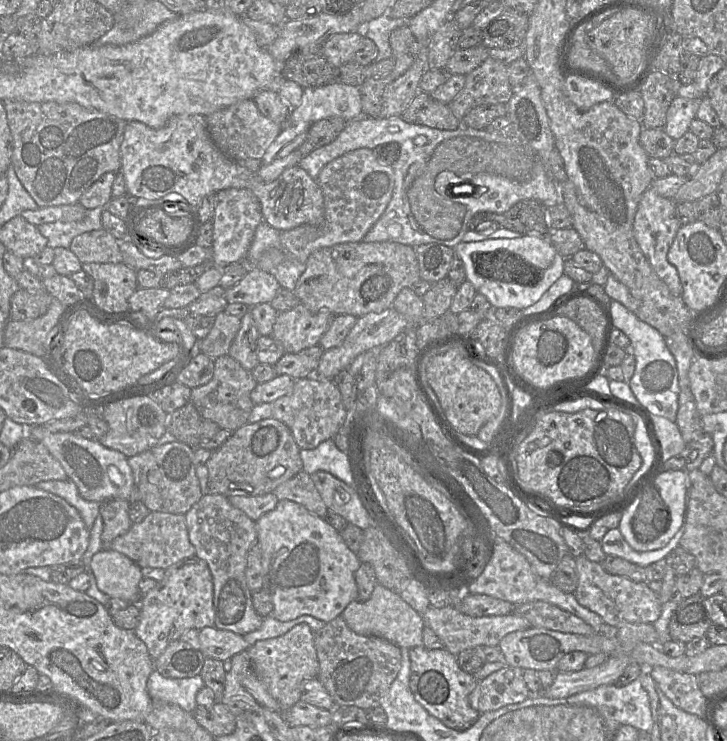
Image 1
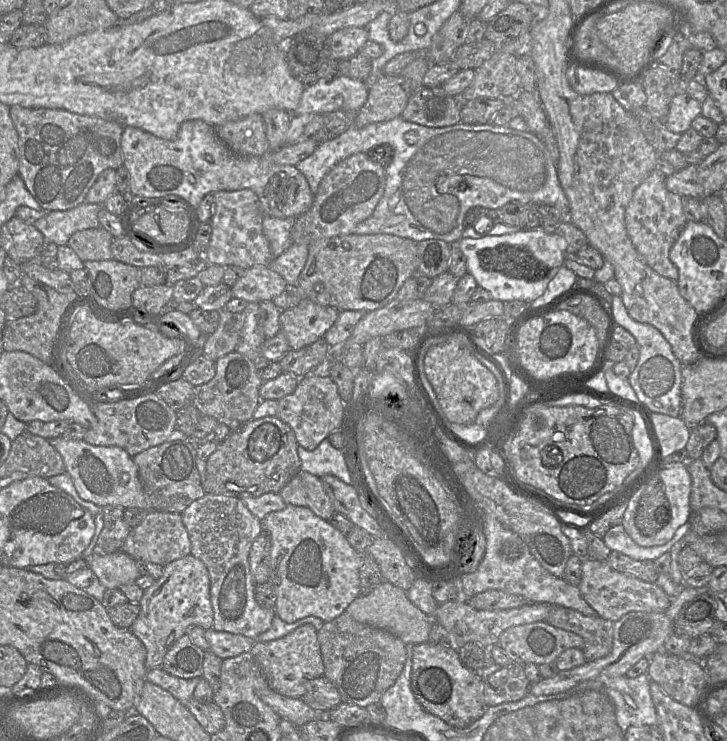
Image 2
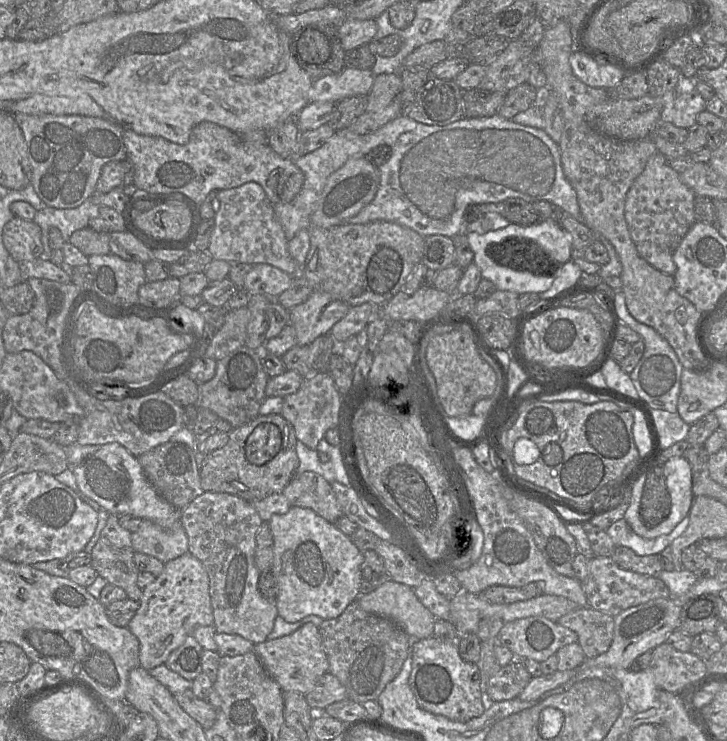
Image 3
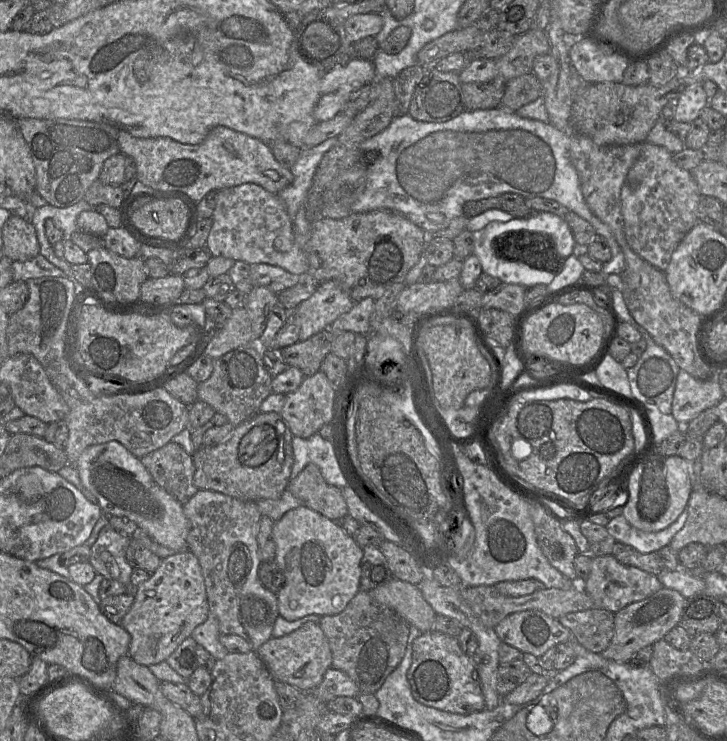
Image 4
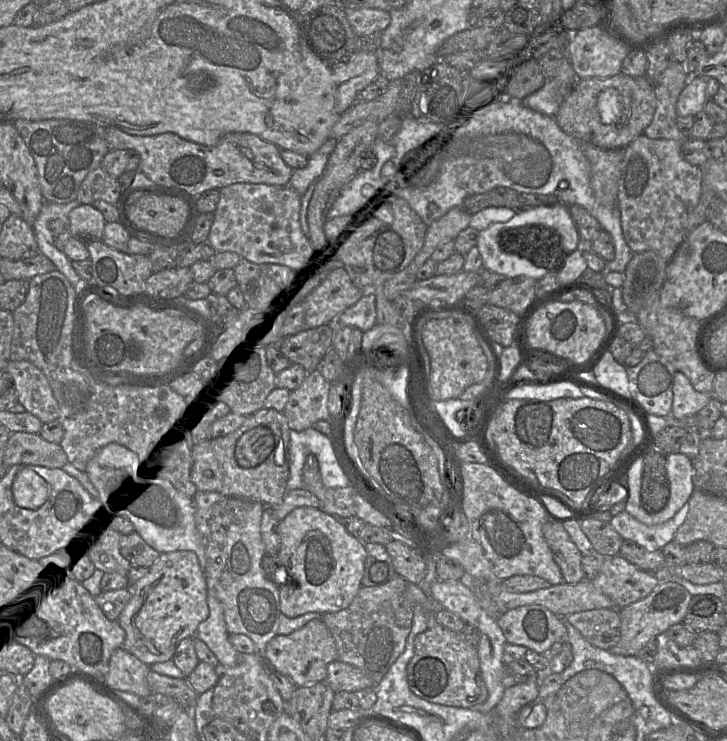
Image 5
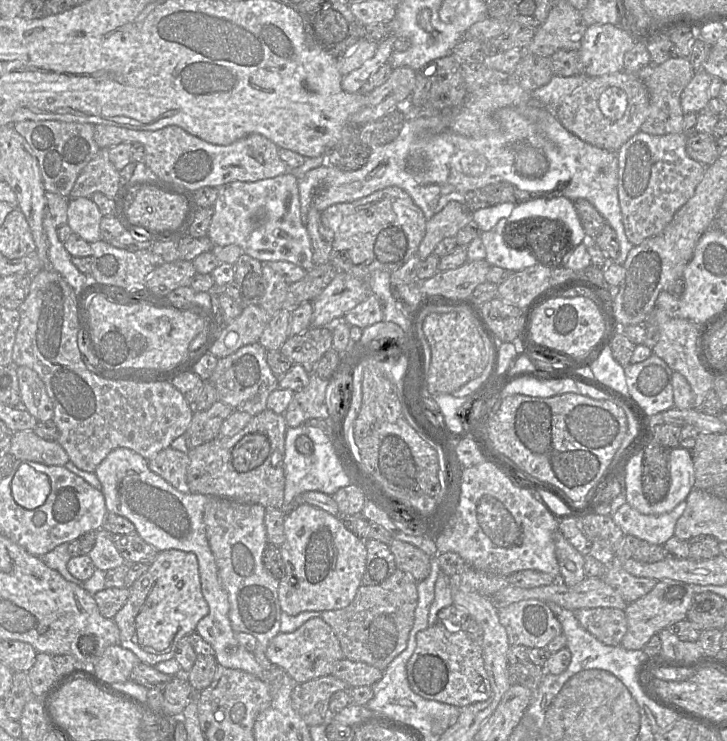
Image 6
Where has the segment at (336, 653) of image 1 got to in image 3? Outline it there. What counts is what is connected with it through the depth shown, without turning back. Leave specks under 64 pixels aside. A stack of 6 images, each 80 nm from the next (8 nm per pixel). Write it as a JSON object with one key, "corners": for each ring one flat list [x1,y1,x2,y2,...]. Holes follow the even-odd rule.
{"corners":[[357,600,352,602,339,617,323,620,319,632,329,663,328,672,345,687,348,699,359,704,370,700,377,701,386,685,400,673,408,656,410,636,392,620,362,610]]}

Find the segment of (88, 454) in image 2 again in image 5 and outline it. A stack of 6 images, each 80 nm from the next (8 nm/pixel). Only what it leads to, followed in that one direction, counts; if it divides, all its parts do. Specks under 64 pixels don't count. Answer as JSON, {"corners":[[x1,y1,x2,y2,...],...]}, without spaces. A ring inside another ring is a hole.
{"corners":[[112,442,101,448,87,463,85,472,98,488,108,513,127,517,135,524,136,532,159,553,193,551,202,571,206,555,195,523,195,504,188,497,154,475,145,459,123,445]]}

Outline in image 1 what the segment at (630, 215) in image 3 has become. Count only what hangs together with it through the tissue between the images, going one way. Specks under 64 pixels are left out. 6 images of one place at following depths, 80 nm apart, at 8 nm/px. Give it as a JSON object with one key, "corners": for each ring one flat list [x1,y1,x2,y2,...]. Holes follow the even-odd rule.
{"corners":[[649,187,639,202,633,222,633,235,655,273,675,296,682,296,683,286,677,268,668,261,667,256,681,226,677,217,677,203,672,198,660,196,652,187]]}

